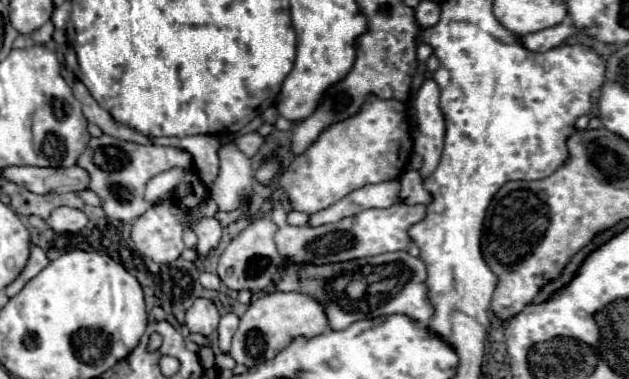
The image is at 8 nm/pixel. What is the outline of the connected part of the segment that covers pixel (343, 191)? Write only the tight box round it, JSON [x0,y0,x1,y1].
[279,97,413,215]

